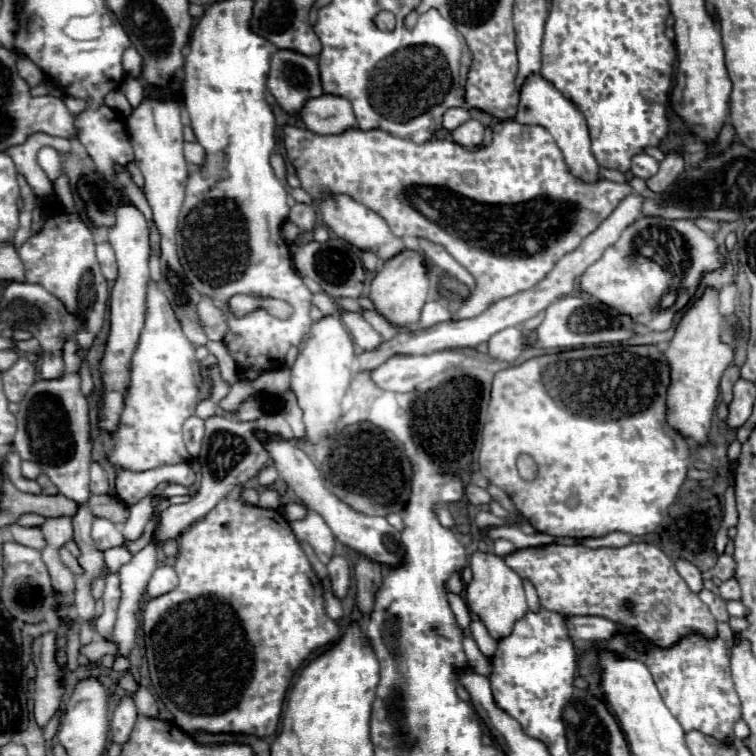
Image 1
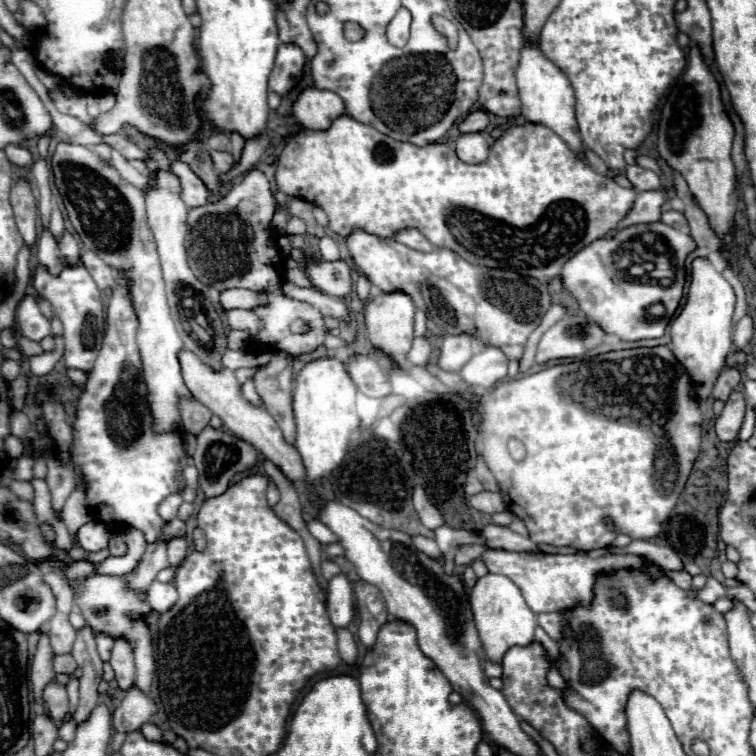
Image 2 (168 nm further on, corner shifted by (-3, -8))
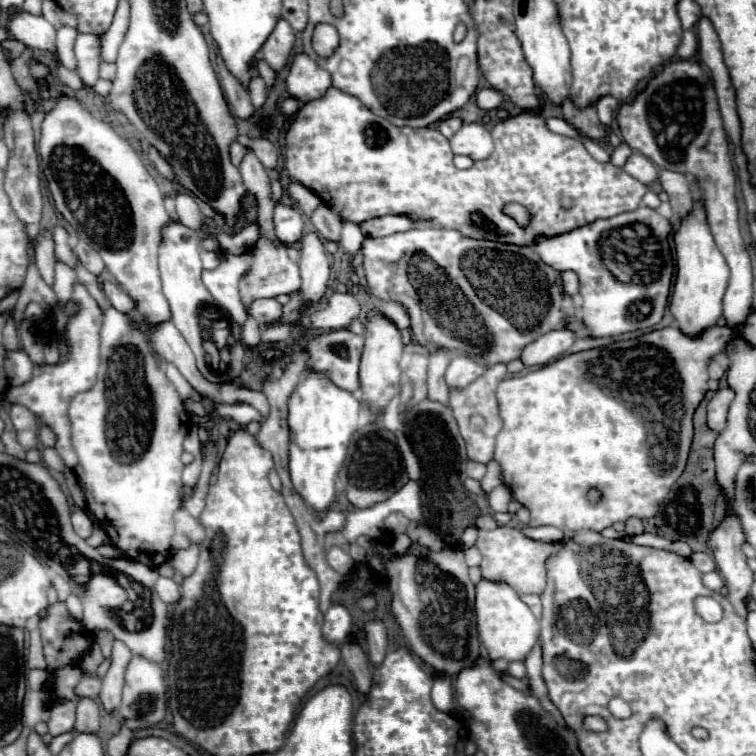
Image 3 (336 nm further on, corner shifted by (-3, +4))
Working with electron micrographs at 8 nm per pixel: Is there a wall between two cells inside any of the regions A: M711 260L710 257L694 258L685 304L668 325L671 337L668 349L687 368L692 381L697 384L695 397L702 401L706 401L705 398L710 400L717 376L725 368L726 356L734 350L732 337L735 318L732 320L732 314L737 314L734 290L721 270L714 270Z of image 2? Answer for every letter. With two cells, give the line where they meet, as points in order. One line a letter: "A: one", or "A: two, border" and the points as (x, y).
A: one

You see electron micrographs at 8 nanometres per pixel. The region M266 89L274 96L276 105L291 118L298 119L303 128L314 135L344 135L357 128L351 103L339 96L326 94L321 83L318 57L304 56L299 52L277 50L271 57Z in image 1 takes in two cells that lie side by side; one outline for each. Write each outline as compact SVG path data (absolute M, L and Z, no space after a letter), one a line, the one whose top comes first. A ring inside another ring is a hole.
M277 50L271 57L270 72L266 82L266 89L274 96L276 105L291 118L298 119L301 110L309 100L317 99L325 94L321 83L318 57L304 56L299 52Z
M324 94L309 100L298 118L314 135L344 135L357 128L351 103L339 96Z

